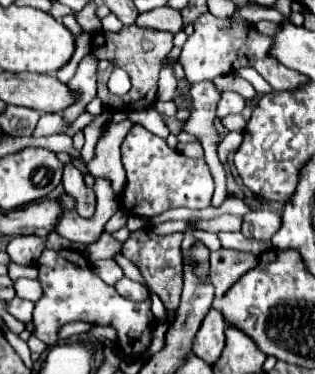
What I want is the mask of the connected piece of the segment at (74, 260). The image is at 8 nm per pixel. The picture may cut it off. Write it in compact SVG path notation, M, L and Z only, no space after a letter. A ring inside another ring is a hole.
M44 250L36 260L38 282L42 286L42 298L34 306L34 334L48 346L58 342L58 330L68 322L94 322L98 326L114 326L118 332L118 346L126 356L140 356L152 342L154 316L150 304L132 302L116 292L114 286L104 284L92 270L84 254L72 250ZM138 340L142 346L138 346ZM136 342L136 344L132 344Z

